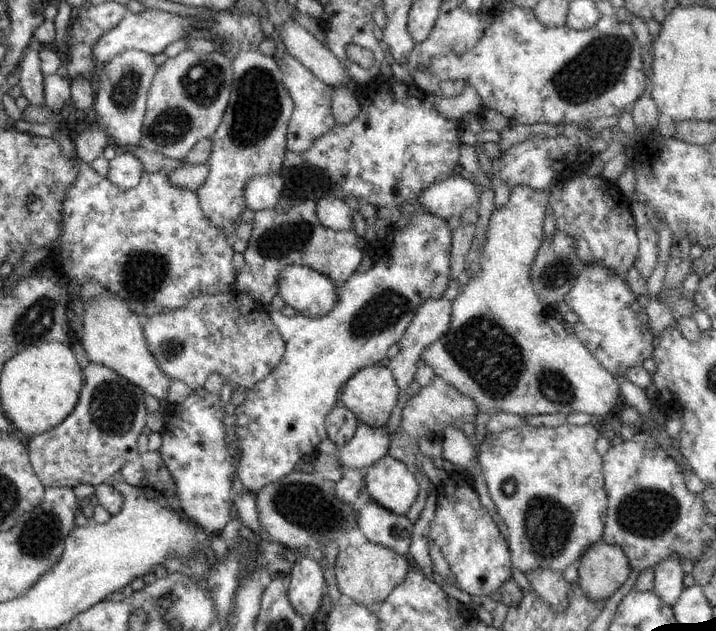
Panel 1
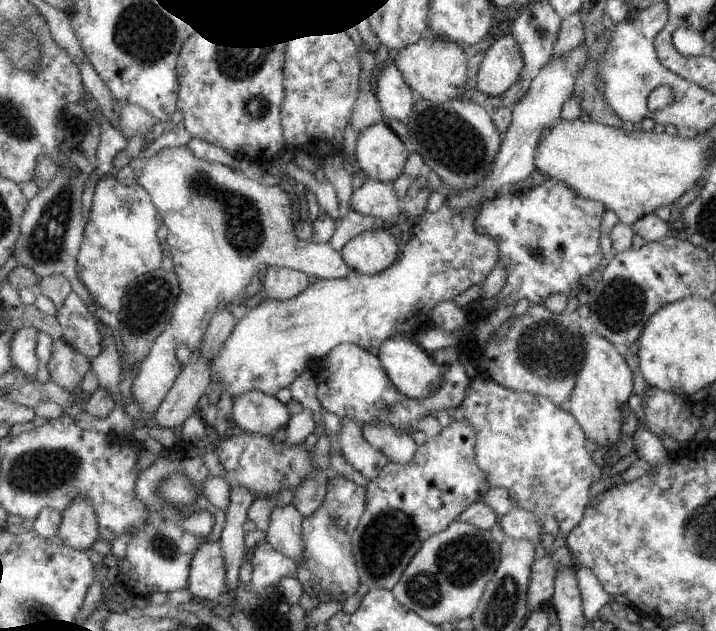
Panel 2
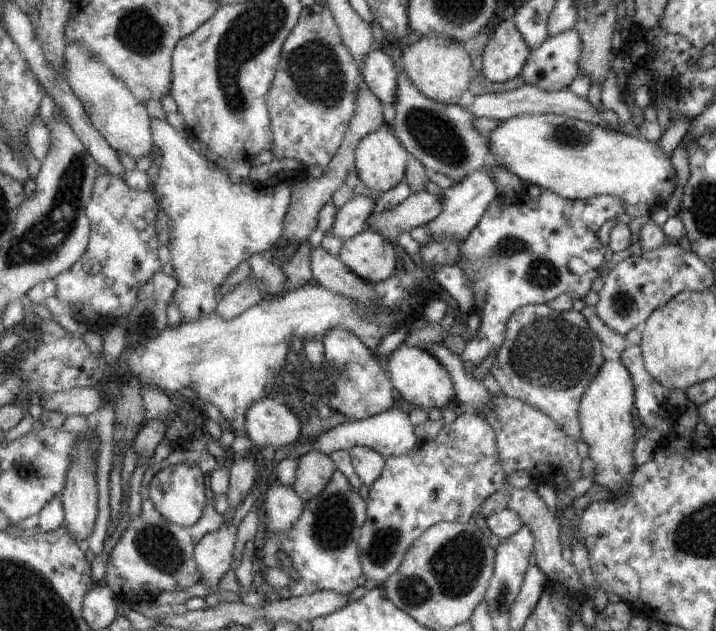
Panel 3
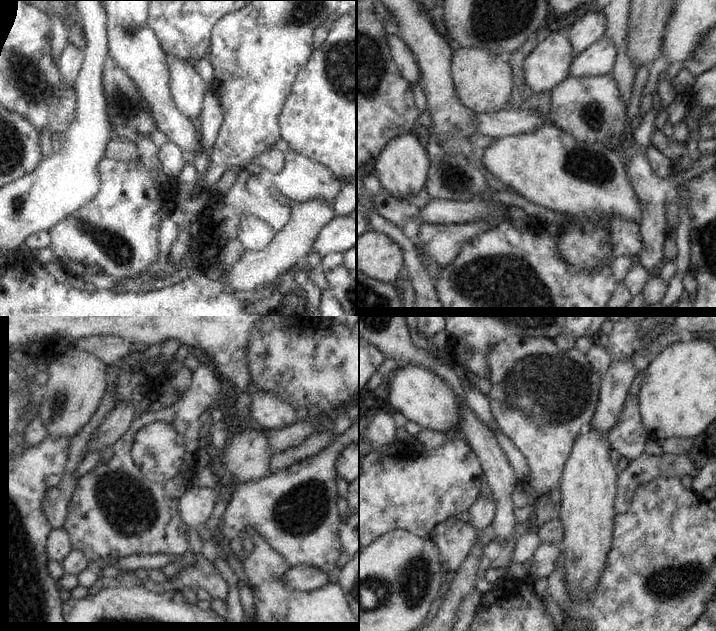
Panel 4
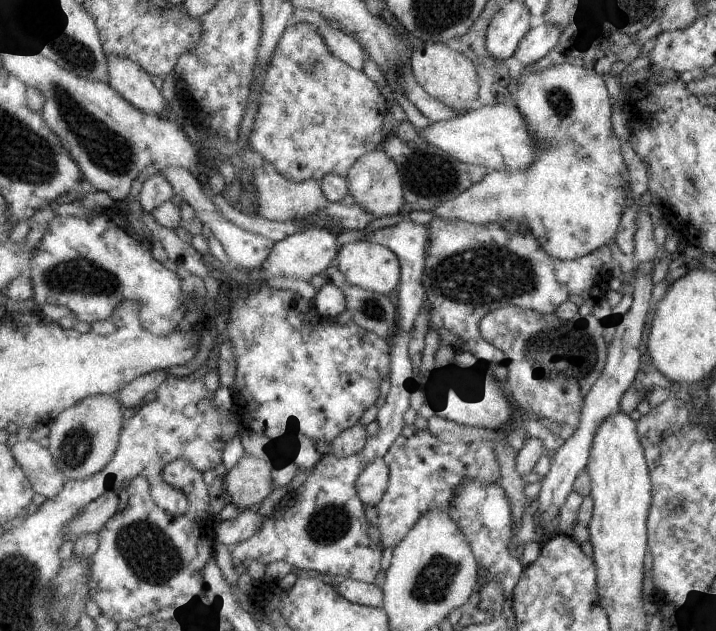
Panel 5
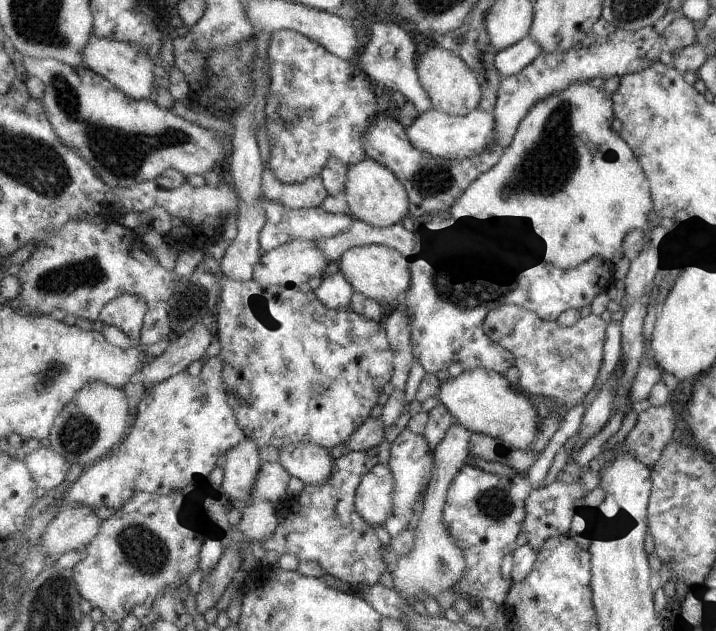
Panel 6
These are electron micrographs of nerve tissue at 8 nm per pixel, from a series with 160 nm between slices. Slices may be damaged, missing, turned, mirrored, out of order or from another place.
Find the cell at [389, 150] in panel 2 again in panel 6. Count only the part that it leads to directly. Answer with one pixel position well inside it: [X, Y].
[374, 194]

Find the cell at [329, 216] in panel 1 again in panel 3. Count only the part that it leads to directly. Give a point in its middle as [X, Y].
[370, 465]

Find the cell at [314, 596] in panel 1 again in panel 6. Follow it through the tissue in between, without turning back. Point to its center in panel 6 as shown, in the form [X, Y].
[511, 19]

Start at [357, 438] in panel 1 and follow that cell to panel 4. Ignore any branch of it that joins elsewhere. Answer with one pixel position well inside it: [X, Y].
[342, 234]

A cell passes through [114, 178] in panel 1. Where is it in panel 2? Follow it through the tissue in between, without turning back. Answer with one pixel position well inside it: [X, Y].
[519, 523]

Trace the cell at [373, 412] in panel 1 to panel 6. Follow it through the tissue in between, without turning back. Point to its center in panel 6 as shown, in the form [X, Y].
[382, 273]

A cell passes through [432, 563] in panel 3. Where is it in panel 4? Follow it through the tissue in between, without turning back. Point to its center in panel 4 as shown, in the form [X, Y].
[388, 591]

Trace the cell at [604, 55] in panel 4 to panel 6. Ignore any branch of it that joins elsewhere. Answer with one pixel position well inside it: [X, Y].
[509, 62]

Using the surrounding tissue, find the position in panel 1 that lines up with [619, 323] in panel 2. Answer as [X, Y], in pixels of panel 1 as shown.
[108, 392]

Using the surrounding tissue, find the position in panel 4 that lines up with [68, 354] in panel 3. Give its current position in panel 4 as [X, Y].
[62, 306]

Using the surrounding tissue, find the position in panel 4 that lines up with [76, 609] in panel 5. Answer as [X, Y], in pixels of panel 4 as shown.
[39, 549]

